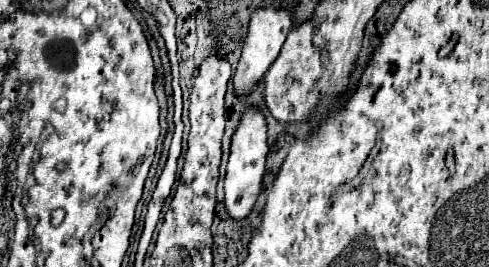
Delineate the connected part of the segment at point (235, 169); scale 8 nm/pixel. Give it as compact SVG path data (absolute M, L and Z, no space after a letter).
M247 106L241 114L241 120L231 136L231 154L227 162L227 174L225 174L225 206L231 218L241 220L245 218L259 196L261 190L261 180L265 174L265 158L269 154L267 146L267 122L257 106Z

